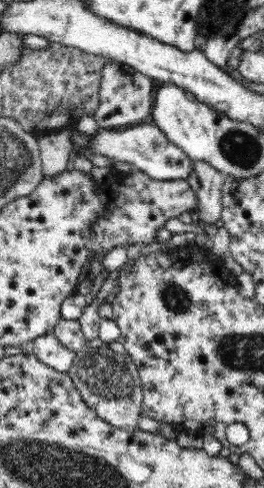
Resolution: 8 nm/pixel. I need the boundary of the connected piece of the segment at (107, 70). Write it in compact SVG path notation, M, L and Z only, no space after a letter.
M105 59L101 67L98 107L94 118L100 128L136 126L149 121L158 83L129 65L116 60Z

